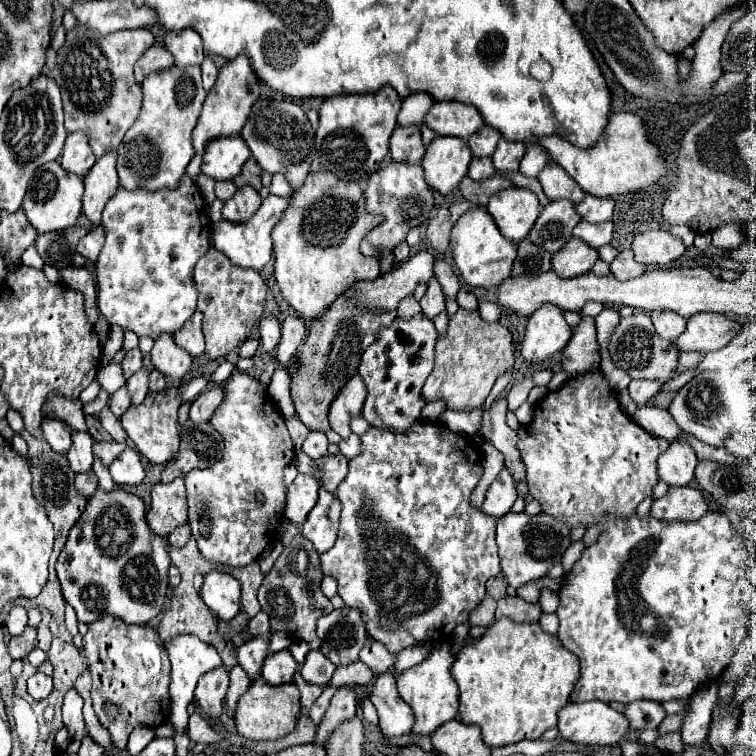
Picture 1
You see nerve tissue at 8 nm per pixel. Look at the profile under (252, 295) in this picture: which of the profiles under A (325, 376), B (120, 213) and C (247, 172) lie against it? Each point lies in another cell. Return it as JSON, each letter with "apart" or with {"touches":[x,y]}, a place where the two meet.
{"A":"apart","B":{"touches":[194,279]},"C":"apart"}

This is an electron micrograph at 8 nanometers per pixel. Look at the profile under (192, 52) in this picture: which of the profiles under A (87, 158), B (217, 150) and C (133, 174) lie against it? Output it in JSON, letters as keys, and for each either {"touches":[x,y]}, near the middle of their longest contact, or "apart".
{"A":"apart","B":"apart","C":{"touches":[186,65]}}

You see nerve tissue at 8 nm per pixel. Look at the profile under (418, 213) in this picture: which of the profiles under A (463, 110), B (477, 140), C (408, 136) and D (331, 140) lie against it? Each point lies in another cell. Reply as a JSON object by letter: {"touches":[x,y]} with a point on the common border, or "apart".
{"A":"apart","B":"apart","C":{"touches":[404,163]},"D":{"touches":[373,172]}}

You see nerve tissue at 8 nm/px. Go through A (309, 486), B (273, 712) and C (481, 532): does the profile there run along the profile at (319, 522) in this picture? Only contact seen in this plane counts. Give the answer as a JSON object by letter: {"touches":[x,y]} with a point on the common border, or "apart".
{"A":{"touches":[310,509]},"B":"apart","C":{"touches":[338,523]}}

